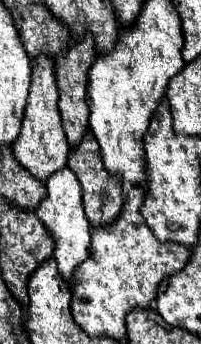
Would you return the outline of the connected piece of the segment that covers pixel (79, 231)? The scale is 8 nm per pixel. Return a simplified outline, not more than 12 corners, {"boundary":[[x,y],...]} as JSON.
{"boundary":[[69,167],[47,179],[35,213],[69,283],[89,257],[91,229]]}

